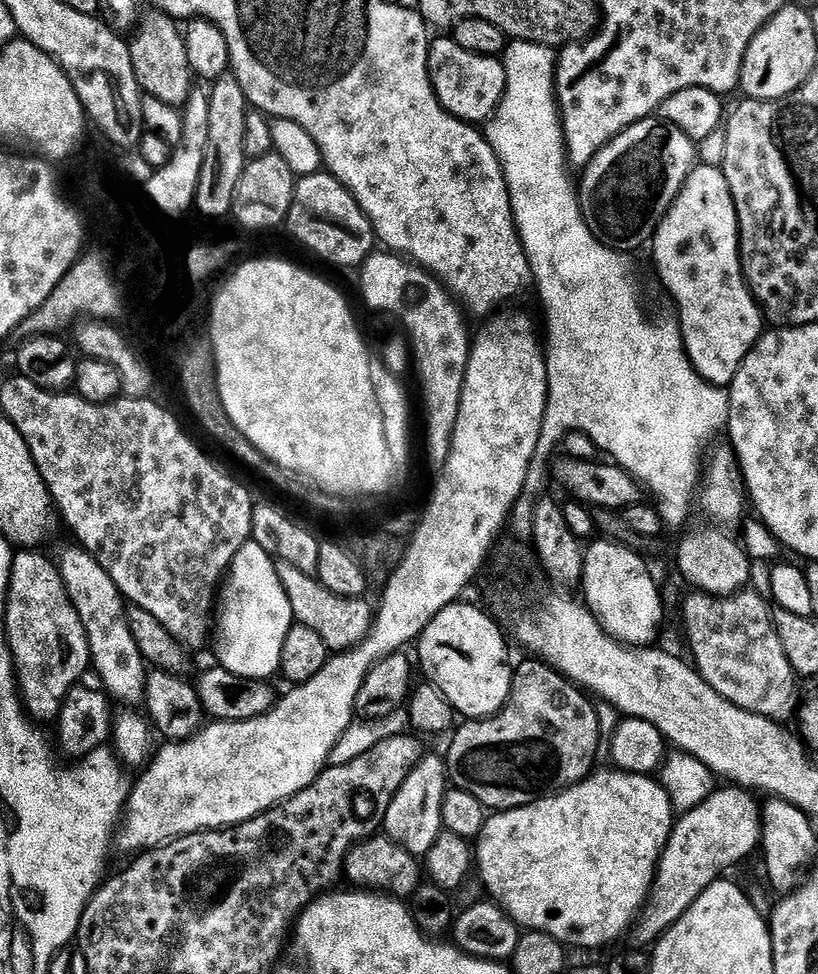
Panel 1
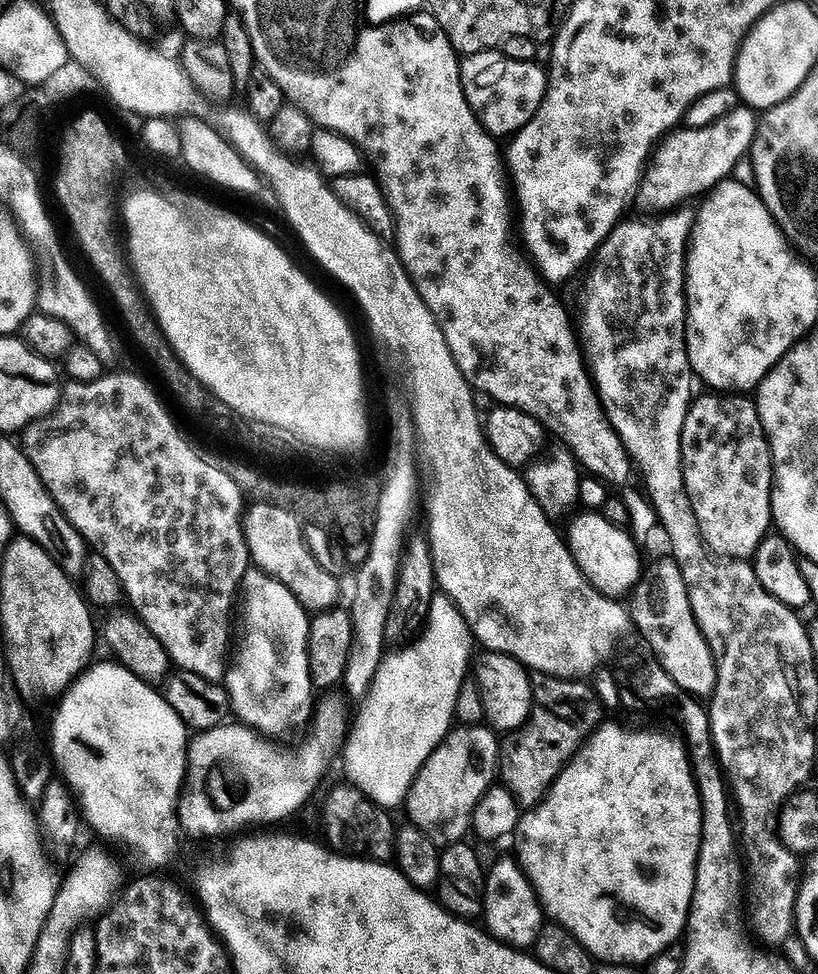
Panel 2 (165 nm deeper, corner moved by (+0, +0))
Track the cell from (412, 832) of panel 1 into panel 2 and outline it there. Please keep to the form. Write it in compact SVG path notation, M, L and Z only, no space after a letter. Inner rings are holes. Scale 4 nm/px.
M460 726L448 733L444 743L430 754L408 791L407 823L423 834L440 832L460 811L475 808L493 787L498 776L501 743L487 726Z

